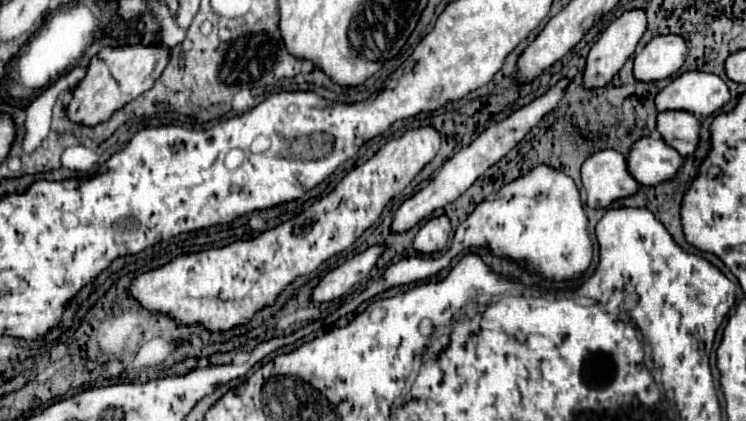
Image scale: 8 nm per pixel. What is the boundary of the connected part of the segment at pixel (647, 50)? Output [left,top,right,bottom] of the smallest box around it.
[634,35,686,81]

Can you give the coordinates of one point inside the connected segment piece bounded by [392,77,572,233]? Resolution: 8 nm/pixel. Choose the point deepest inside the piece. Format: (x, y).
(458, 173)

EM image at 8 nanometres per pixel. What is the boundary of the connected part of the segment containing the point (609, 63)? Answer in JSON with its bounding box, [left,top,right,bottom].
[584,9,648,89]

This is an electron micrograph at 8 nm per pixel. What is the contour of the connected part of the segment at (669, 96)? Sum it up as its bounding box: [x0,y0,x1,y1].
[654,71,728,117]

